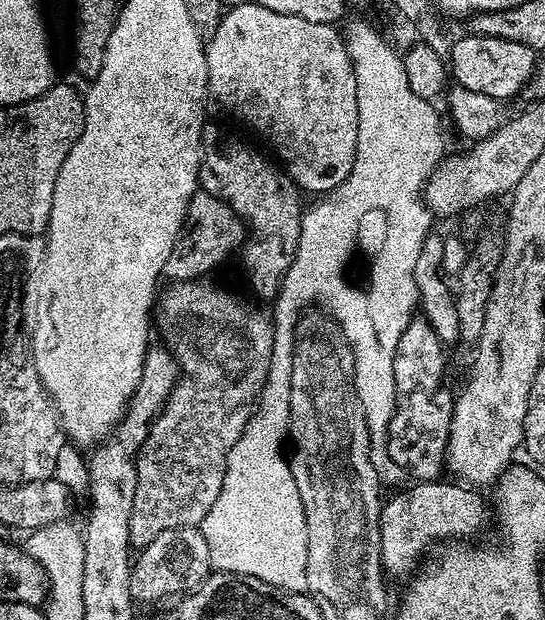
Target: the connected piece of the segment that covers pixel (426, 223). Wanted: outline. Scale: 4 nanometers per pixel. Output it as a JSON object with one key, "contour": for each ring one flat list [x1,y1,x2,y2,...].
{"contour":[[353,21,346,29,343,29,345,46,349,52,349,58,353,61,355,71,355,83,357,84,357,150,355,151,355,163,349,176,348,184,354,185,354,189,346,188,336,195,326,196,318,205,313,205,304,210,301,214,301,234,299,235,299,247,295,251,295,259,291,263,281,282,281,289,274,298,271,313,273,322,273,341,271,363,268,367,268,375,265,385,261,389,255,408,252,410,247,427,238,443,228,453,228,469,224,473,223,488,219,491,219,496,212,504,210,511,204,516,200,523,200,531,207,541,209,564,216,572,251,575,253,578,263,579,268,585,275,586,288,593,302,593,307,591,307,527,306,513,303,511,303,503,299,496,299,489,295,483,294,473,290,469,286,454,282,449,288,438,290,423,290,399,291,399,291,371,294,369,294,343,296,341,297,325,301,318,301,312,306,308,305,304,311,301,318,301,318,306,324,307,329,316,340,325,343,335,349,340,349,345,353,348,353,358,355,359,355,369,361,369,369,381,373,381,373,397,381,397,381,421,386,421,389,425,393,418,393,412,397,406,397,392,395,391,395,355,399,347,399,339,403,331,409,326,409,322,414,320,416,310,419,305,417,295,417,284,413,278,413,268,415,259,419,255,419,247,423,247,423,239,429,236,434,228,434,214,430,213,429,206,423,200,423,190,433,174,433,169,438,161,442,160,441,153,441,125,437,122,437,113,432,108,430,102,424,101,407,83,407,71,402,54,391,44,390,38,385,37,369,21]]}

